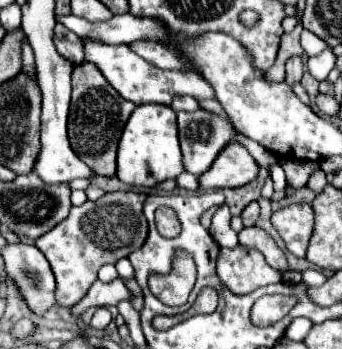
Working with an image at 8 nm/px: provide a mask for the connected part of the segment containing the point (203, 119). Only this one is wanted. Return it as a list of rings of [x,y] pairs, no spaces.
[[[178,111],[178,135],[182,147],[182,163],[188,173],[202,175],[218,155],[218,151],[234,139],[228,121],[210,111]]]

